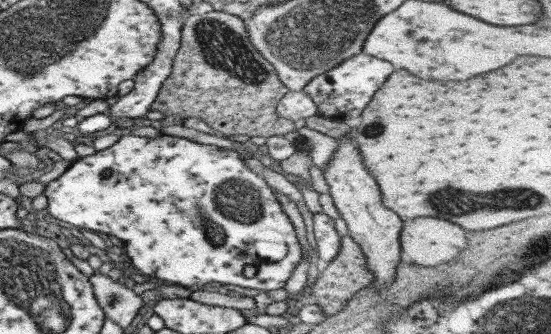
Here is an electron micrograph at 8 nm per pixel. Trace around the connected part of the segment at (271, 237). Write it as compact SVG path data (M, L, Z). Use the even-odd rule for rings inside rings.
M130 133L123 135L116 144L113 144L111 148L107 148L107 150L95 152L92 156L85 156L85 158L78 158L56 180L45 184L44 195L47 196L48 211L51 216L67 222L67 224L73 224L73 226L93 230L97 233L103 232L103 234L111 236L117 243L124 246L134 268L140 270L142 275L159 278L173 285L182 285L183 288L202 287L205 284L211 284L211 282L219 282L219 284L225 286L253 288L263 292L285 289L286 282L302 260L301 245L297 241L293 223L281 209L281 204L277 201L274 190L267 185L261 175L257 175L245 165L245 160L241 160L239 154L231 150L225 150L225 148L197 144L197 142L185 138L163 133L161 137L155 139L135 136ZM103 170L111 170L111 174L108 177L103 177L101 175Z

